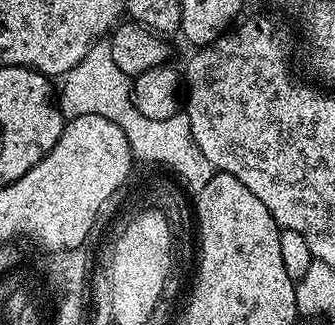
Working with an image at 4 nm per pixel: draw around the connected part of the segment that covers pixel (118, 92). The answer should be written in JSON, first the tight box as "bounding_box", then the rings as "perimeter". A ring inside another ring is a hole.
{"bounding_box":[59,42,215,192],"perimeter":[[[108,42],[94,43],[79,61],[79,65],[72,67],[60,83],[59,106],[66,120],[80,115],[98,115],[107,117],[107,121],[115,121],[115,125],[119,125],[119,129],[123,129],[127,137],[130,152],[136,158],[138,155],[145,163],[158,163],[159,166],[174,171],[169,173],[180,180],[186,192],[199,192],[203,185],[207,185],[207,181],[211,181],[215,168],[211,161],[207,161],[207,157],[203,157],[203,149],[195,145],[189,119],[183,113],[167,117],[167,121],[151,121],[151,117],[143,117],[133,104],[130,76],[125,75],[119,65],[115,65]]]}

